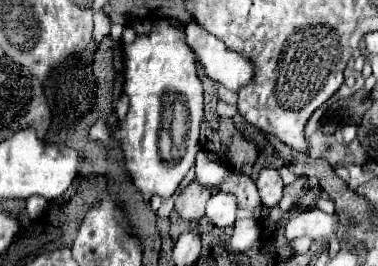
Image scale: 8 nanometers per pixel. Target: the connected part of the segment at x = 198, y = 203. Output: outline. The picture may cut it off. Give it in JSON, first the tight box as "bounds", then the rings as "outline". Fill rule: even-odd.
{"bounds":[174,182,210,222],"outline":[[[190,182],[178,196],[174,202],[174,210],[180,214],[182,220],[190,220],[190,222],[198,222],[204,216],[204,204],[210,198],[210,190],[200,188],[196,182]]]}

